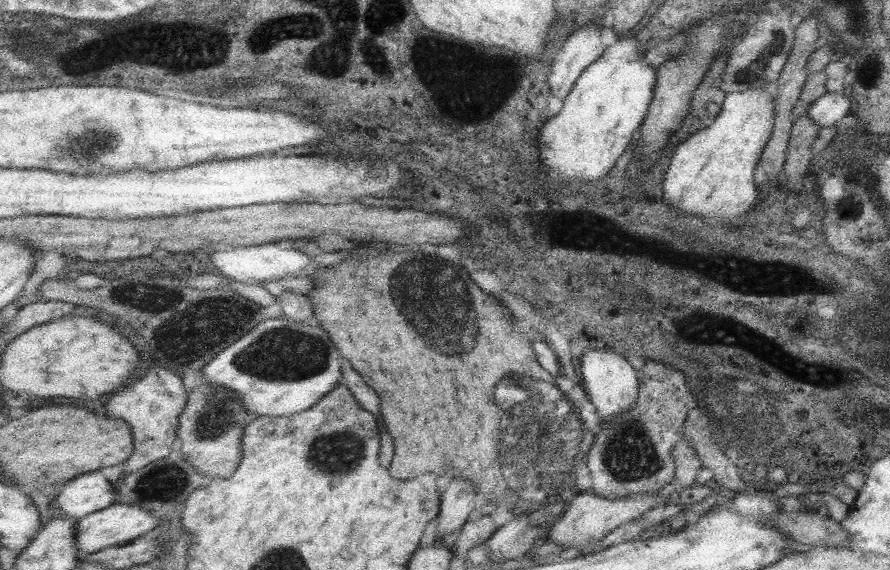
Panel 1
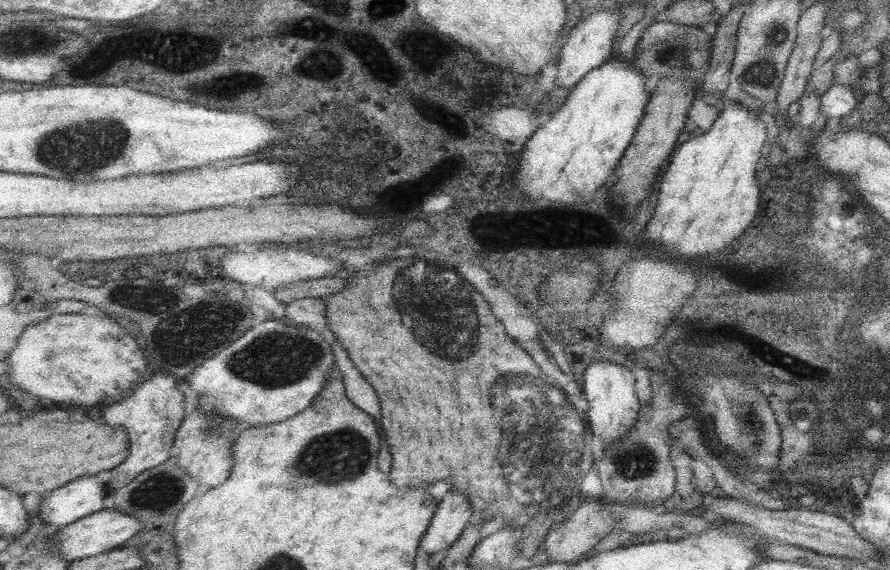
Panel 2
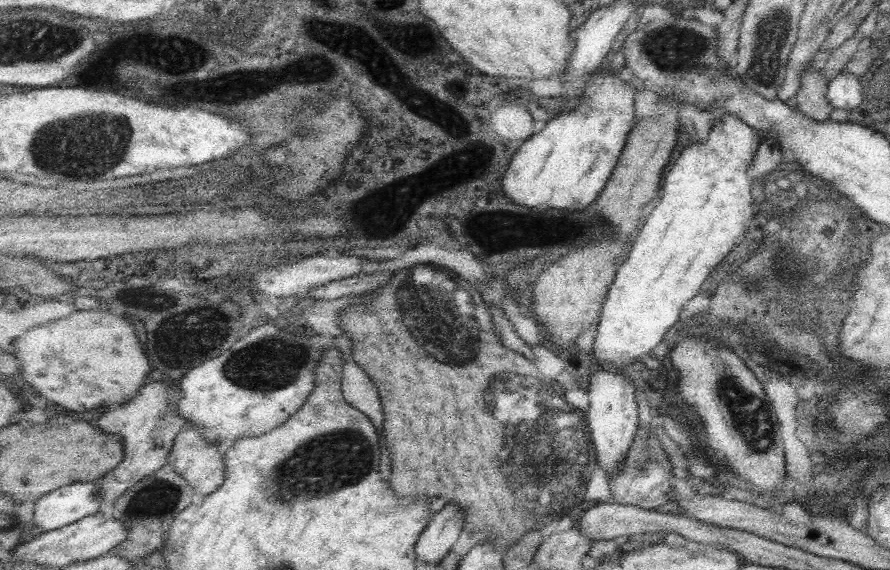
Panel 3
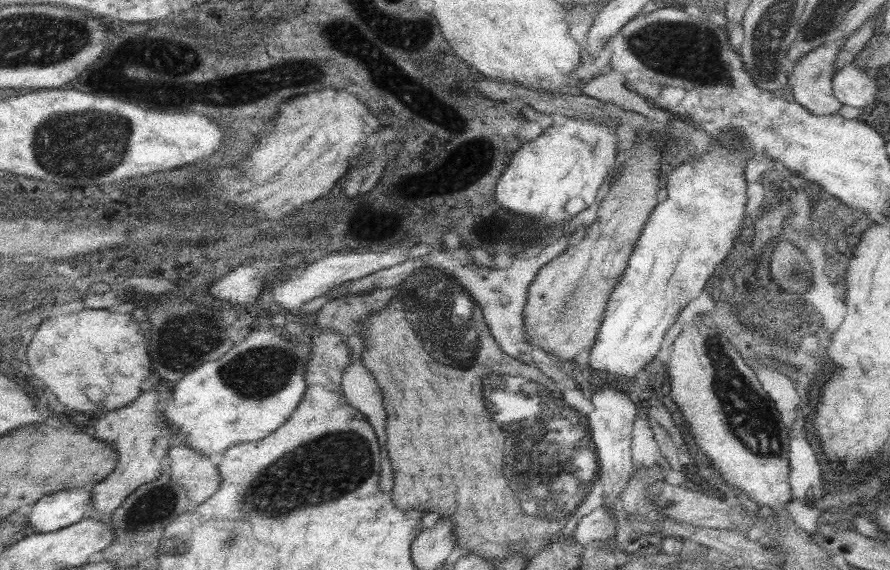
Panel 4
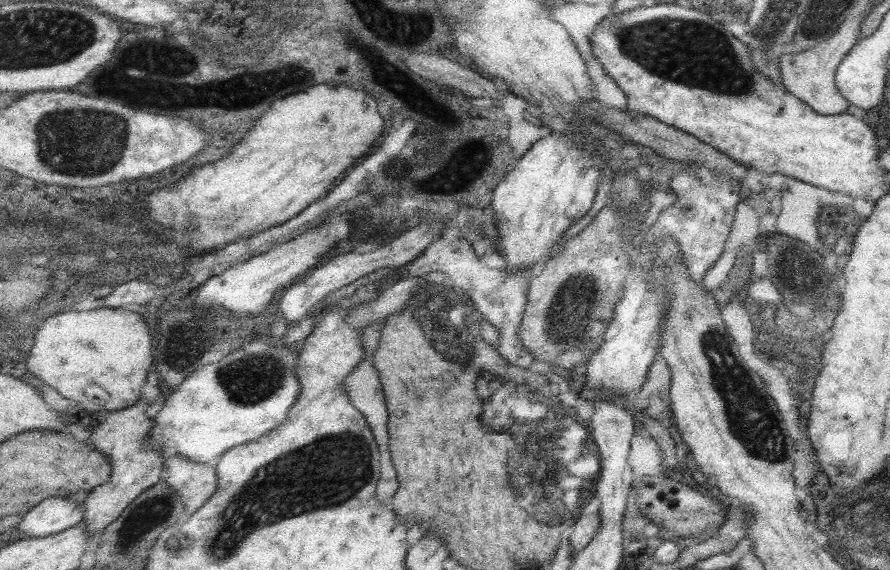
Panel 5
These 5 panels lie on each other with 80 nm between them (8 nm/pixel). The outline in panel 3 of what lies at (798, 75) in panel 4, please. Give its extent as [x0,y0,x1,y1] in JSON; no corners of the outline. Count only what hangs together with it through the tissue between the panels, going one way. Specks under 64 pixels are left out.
[794,62,832,122]

